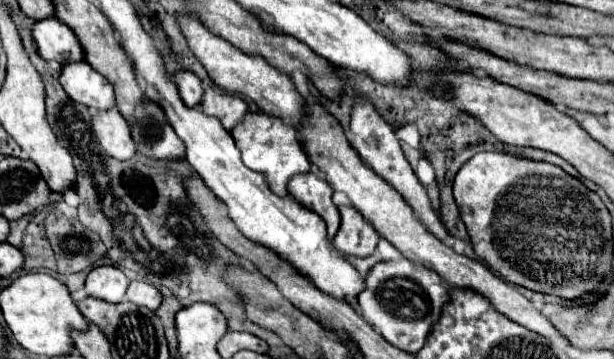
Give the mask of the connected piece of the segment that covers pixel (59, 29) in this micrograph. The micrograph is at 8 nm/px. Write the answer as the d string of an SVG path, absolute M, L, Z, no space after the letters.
M56 17L36 21L32 35L38 47L38 55L46 61L58 61L66 65L66 63L78 63L84 59L78 37L66 23L62 23Z

